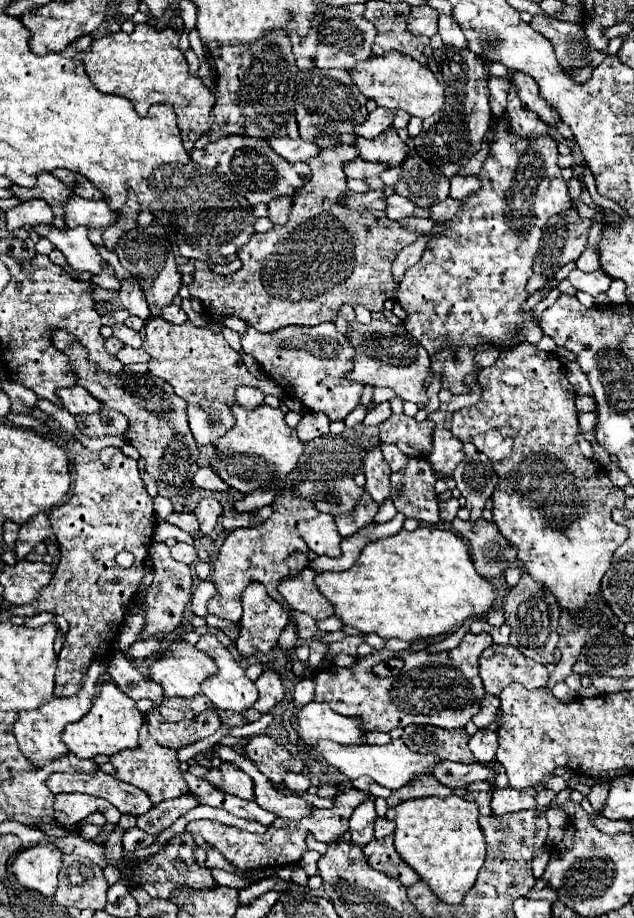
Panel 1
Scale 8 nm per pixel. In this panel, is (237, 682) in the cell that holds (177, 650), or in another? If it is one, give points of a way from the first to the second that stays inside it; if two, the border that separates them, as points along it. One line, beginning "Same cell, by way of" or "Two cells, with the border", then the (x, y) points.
Two cells, with the border (196, 646), (211, 656), (217, 665), (217, 672), (209, 676), (208, 679), (203, 680), (200, 691)

